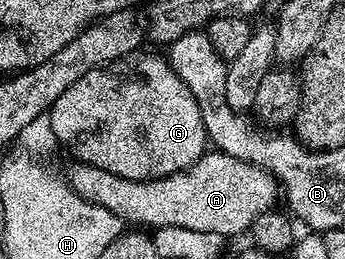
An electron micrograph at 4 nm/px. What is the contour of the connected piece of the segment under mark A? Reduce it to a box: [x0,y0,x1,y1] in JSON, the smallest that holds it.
[66,151,278,239]

